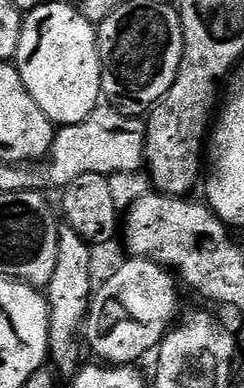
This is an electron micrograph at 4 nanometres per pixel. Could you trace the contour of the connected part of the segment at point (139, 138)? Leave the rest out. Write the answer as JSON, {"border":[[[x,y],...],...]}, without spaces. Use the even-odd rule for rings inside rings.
{"border":[[[98,106],[86,120],[56,129],[45,176],[49,180],[58,180],[58,185],[64,186],[83,174],[110,177],[120,172],[136,173],[142,167],[144,150],[145,137],[140,119],[115,108]]]}

